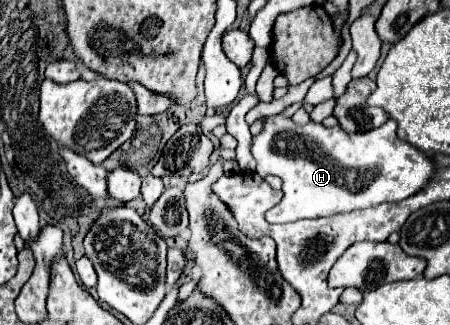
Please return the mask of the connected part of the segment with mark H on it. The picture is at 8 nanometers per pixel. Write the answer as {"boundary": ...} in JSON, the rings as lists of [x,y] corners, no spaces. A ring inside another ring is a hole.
{"boundary":[[[280,114],[266,118],[266,126],[260,134],[253,136],[252,156],[257,167],[256,173],[262,178],[266,174],[274,174],[282,178],[282,192],[284,198],[278,206],[274,206],[268,214],[268,222],[294,222],[300,218],[318,218],[318,216],[332,216],[338,212],[350,212],[358,208],[376,206],[382,202],[398,202],[414,192],[422,190],[434,172],[434,164],[422,150],[410,146],[408,142],[396,136],[396,122],[388,120],[384,126],[360,132],[360,134],[346,134],[340,126],[326,128],[316,122],[308,122],[306,126],[296,126],[290,118],[282,118]],[[372,174],[366,182],[364,176]]]}

